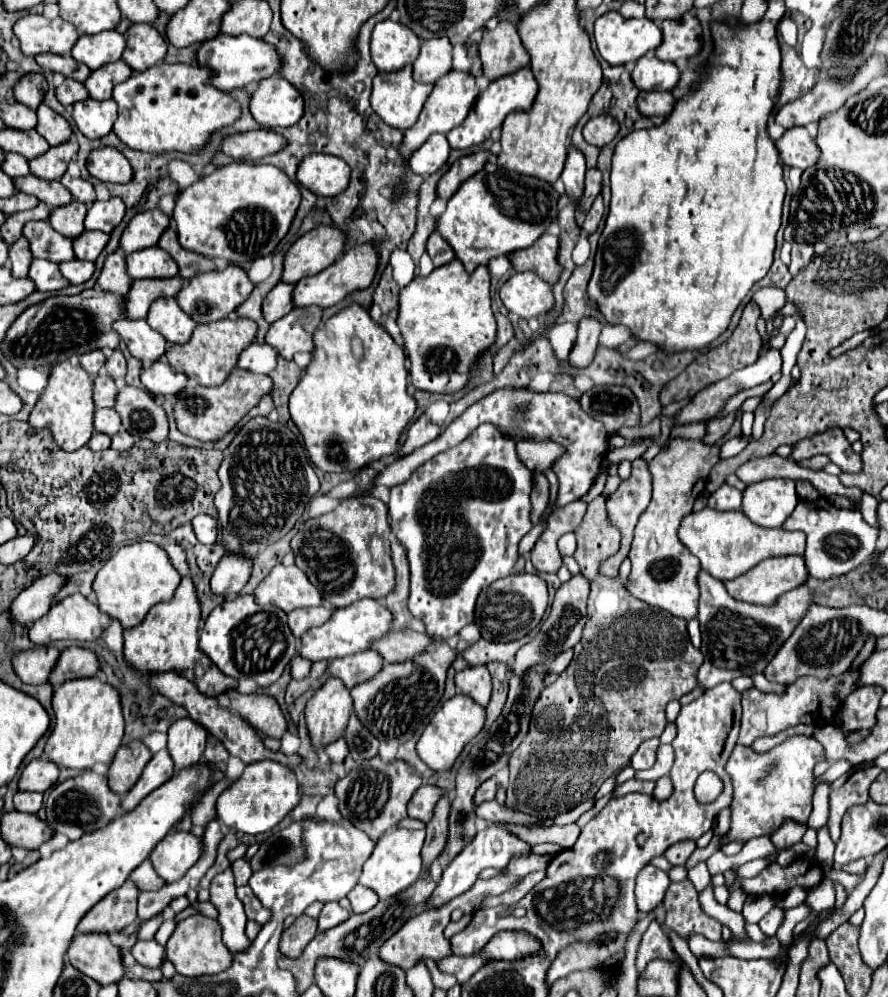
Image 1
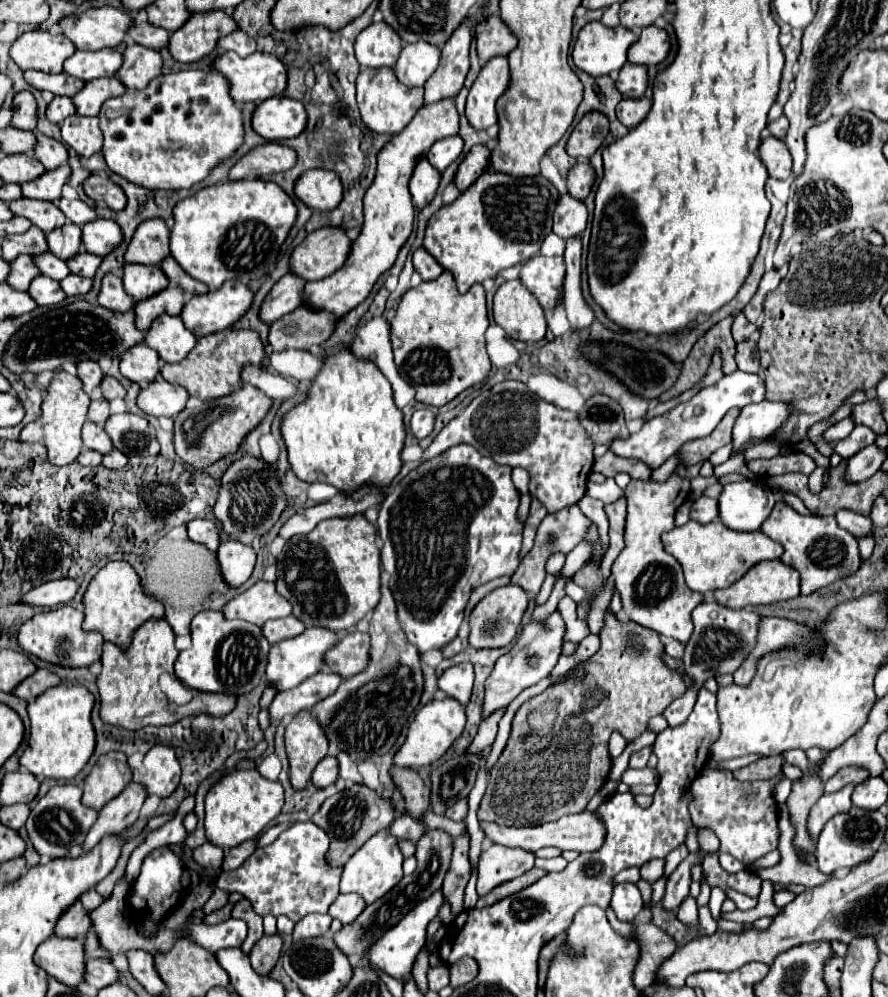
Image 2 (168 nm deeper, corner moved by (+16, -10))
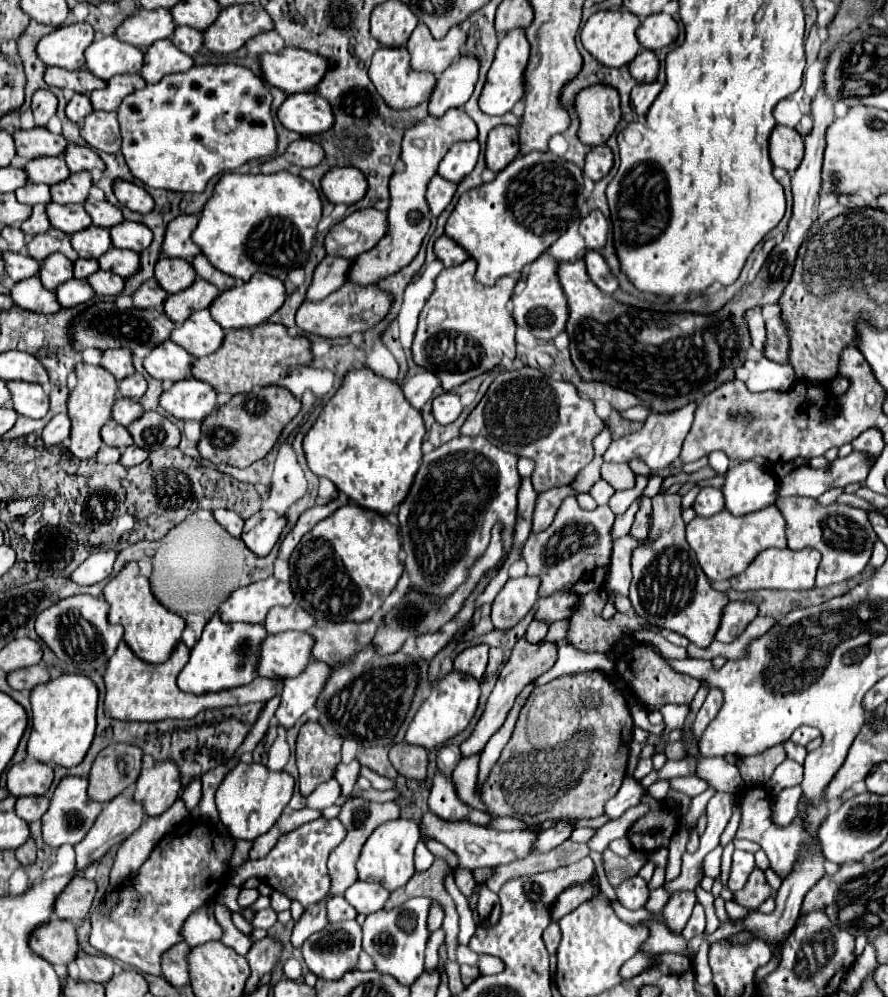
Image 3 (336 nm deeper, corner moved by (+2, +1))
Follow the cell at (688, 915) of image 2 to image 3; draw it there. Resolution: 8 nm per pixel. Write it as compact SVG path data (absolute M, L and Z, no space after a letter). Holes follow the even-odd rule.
M698 902L698 904L694 906L694 912L692 912L692 916L690 916L690 920L688 920L686 928L682 930L682 936L684 936L686 940L690 940L692 936L696 936L696 934L702 934L702 932L704 932L704 928L706 928L704 906Z

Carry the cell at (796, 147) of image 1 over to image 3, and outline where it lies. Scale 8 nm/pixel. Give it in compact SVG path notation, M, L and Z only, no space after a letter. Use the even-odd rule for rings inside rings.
M776 126L770 136L770 160L774 166L780 166L792 174L804 156L802 136L788 126Z

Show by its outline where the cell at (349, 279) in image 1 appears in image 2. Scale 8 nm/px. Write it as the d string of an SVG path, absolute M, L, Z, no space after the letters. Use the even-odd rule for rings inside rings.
M444 99L444 103L434 103L432 107L422 107L418 115L394 135L378 155L378 173L370 189L364 197L364 225L358 239L352 245L352 255L348 261L332 275L306 283L304 297L306 303L314 309L326 309L338 317L344 317L348 311L358 307L372 291L382 273L386 273L402 245L408 241L414 223L414 203L410 199L408 181L416 163L430 151L430 147L446 137L458 133L458 111L452 99Z

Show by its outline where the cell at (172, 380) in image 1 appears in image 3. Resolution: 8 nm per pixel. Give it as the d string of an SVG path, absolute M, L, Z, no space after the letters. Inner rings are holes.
M194 376L178 380L160 396L160 406L180 420L204 420L216 408L216 392L210 384Z

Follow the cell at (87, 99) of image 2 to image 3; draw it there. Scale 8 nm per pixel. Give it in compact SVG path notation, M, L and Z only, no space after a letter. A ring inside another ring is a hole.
M118 74L118 76L108 80L106 88L94 90L90 94L90 100L92 100L94 110L110 112L110 110L116 110L120 106L124 96L128 96L130 92L144 88L144 86L146 86L146 82L142 80L140 74Z

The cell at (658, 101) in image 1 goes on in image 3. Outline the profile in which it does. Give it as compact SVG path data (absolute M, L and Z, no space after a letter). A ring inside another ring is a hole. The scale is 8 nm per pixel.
M658 82L638 84L638 86L634 88L634 92L632 92L632 106L634 106L634 110L636 110L636 114L638 114L640 118L646 116L648 108L652 106L652 102L654 102L656 96L660 94L660 90L662 90L662 84L658 84Z

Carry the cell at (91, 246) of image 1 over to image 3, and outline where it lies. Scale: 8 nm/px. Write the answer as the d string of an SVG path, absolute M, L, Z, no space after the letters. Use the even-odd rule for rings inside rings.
M110 248L110 252L106 252L106 256L98 258L98 264L102 270L116 272L118 276L126 278L126 276L134 274L138 268L138 252Z

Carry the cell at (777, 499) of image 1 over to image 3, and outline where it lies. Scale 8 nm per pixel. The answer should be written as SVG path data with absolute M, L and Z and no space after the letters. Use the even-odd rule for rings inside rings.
M744 462L732 466L726 472L726 484L722 488L726 510L734 516L758 512L774 504L778 496L776 478L756 462Z

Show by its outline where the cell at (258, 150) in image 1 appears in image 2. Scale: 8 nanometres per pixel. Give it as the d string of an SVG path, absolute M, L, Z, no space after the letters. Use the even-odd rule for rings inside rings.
M266 143L252 149L246 157L242 157L232 169L230 179L258 179L262 175L274 175L288 171L296 165L296 151L280 145L280 143Z

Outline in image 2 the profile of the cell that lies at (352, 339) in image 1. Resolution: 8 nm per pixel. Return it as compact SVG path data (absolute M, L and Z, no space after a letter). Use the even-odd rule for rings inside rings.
M344 347L338 355L326 357L320 373L312 383L308 399L284 417L282 437L286 441L290 467L298 479L306 483L328 483L334 485L340 493L352 495L364 485L386 489L400 473L400 451L406 441L406 427L402 421L402 411L392 401L392 387L382 371L372 361L352 359L352 353L348 347Z

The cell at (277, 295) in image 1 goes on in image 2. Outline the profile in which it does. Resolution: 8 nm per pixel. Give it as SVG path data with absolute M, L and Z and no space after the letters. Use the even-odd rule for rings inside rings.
M288 273L286 277L282 277L272 287L266 301L262 303L262 313L260 313L262 321L272 323L272 321L292 313L294 309L298 309L304 303L304 285L306 285L306 281L294 273Z

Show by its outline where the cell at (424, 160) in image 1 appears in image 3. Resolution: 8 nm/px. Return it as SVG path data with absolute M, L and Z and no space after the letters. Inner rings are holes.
M432 176L428 184L428 194L426 194L430 212L438 216L450 204L454 192L456 192L456 184L450 184L450 180L442 180L442 176Z

